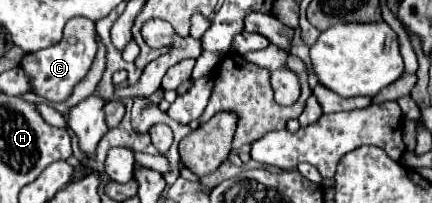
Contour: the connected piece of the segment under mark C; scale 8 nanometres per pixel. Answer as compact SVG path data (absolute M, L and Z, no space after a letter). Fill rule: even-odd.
M76 17L66 23L64 37L60 39L58 45L24 55L20 67L24 69L24 73L28 77L32 93L44 97L50 103L64 103L72 95L74 87L88 75L88 71L94 63L96 51L98 51L98 43L96 43L94 21L90 21L86 17Z

